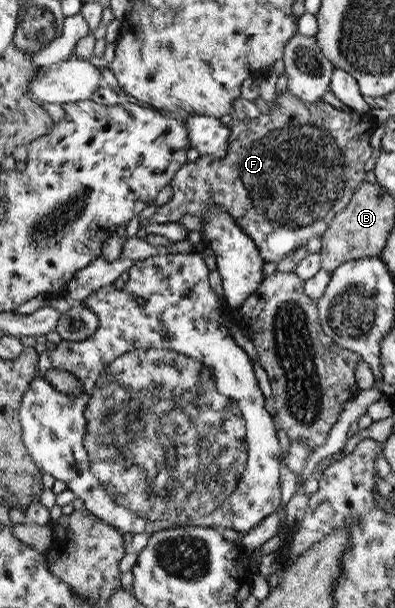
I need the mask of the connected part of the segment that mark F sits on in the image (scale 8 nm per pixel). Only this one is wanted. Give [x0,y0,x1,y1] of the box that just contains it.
[151,92,376,262]

